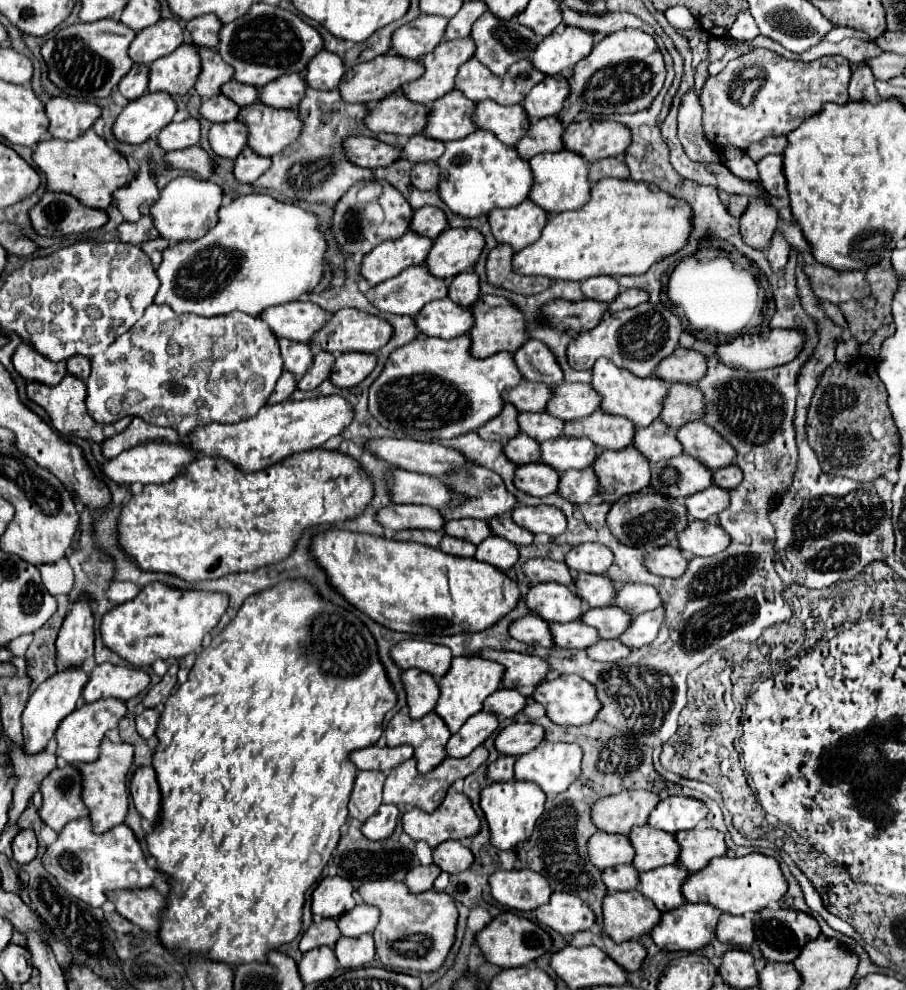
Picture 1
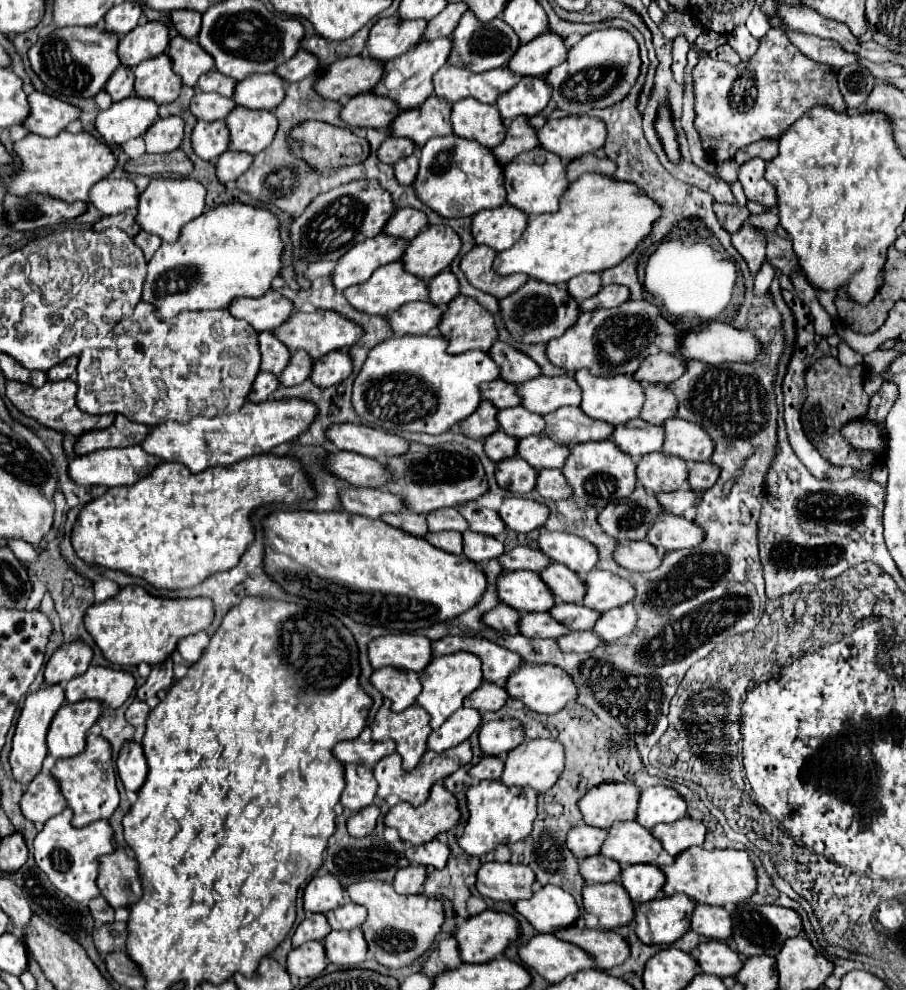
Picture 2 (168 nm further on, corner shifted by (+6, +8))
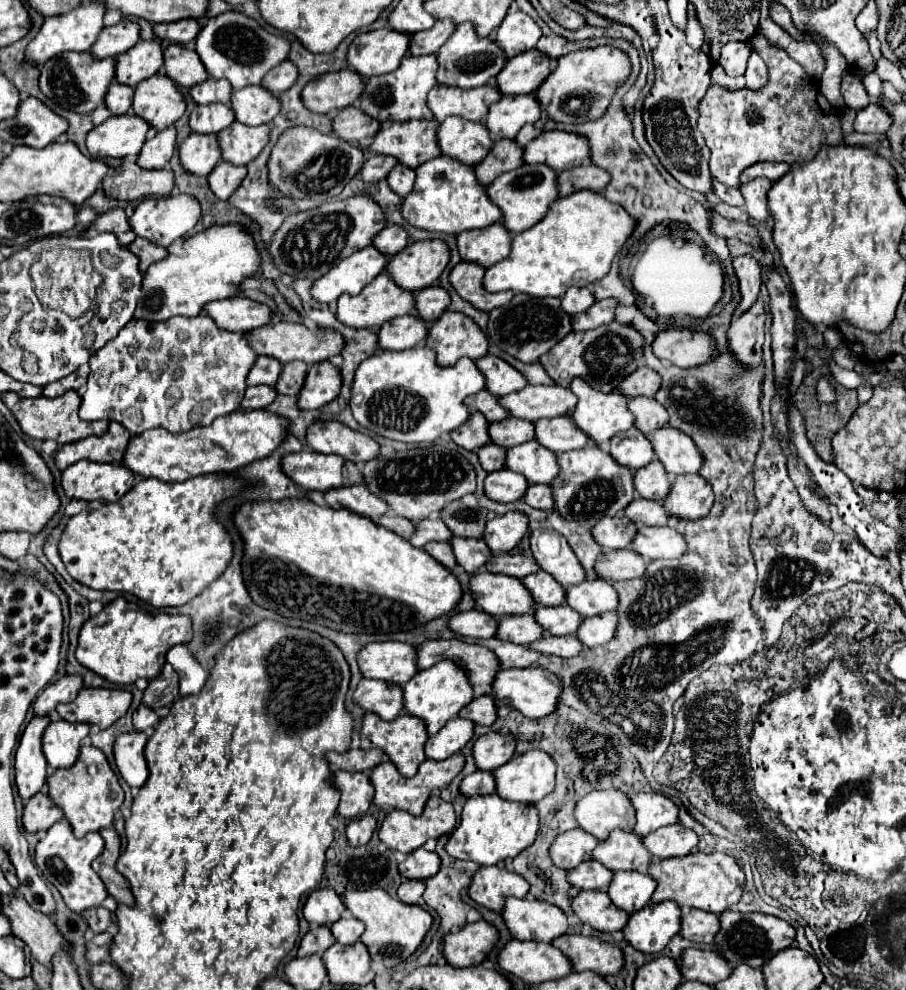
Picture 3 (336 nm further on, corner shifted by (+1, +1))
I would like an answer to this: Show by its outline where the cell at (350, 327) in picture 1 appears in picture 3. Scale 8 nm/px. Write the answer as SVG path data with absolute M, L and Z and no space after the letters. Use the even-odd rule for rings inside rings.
M269 322L267 326L259 326L259 330L251 330L245 334L247 344L253 348L257 356L271 356L277 358L281 364L301 360L305 364L317 364L327 360L333 354L339 354L343 348L343 336L339 336L335 330L307 330L303 324L291 324L291 322Z

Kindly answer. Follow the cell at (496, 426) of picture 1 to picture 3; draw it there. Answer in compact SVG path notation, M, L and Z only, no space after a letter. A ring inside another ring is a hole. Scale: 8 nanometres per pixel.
M471 412L469 420L467 420L463 426L455 428L449 436L451 436L451 440L453 440L457 446L475 452L475 450L479 450L481 446L485 446L485 444L489 442L487 426L489 426L489 424L487 424L487 420L483 418L483 414Z

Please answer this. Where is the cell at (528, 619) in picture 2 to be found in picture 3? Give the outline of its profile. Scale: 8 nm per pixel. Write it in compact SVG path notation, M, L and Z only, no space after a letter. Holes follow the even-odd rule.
M513 614L513 616L499 616L497 618L495 638L499 638L499 640L529 646L531 642L539 640L541 636L543 636L543 628L529 614L523 614L523 616Z

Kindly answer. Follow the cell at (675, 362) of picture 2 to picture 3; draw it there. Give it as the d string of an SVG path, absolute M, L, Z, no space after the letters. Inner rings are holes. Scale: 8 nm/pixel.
M639 368L635 370L635 374L629 374L621 384L619 384L619 392L633 398L633 396L653 396L659 390L661 384L661 376L657 372L653 372L651 368Z

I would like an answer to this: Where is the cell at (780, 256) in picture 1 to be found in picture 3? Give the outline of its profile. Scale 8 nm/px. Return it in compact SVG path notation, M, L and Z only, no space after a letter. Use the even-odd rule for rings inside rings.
M759 298L745 314L733 318L729 330L727 330L727 340L729 340L729 350L747 366L749 370L757 368L763 362L763 322L765 322L765 310L763 310L763 300Z

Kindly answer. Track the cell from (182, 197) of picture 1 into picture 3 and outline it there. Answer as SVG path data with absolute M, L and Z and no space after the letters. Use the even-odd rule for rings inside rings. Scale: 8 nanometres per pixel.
M179 194L179 196L167 196L167 198L145 198L139 202L135 208L133 216L129 218L129 224L133 232L141 238L147 238L149 242L167 248L173 240L183 238L189 230L195 228L195 224L201 218L201 208L199 202L193 196Z

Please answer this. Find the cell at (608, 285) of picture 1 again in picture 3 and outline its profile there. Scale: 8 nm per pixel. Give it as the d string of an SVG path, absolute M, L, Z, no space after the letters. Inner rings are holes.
M571 288L561 298L561 306L567 314L579 314L579 312L587 310L593 302L595 302L595 298L587 288Z

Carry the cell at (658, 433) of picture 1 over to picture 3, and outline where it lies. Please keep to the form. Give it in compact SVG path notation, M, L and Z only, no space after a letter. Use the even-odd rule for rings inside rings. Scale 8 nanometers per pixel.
M637 428L625 430L623 434L615 434L611 438L611 456L631 470L639 470L653 460L653 448L647 436L643 436Z

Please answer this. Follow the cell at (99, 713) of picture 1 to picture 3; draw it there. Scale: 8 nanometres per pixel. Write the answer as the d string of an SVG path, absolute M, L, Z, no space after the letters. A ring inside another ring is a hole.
M61 718L53 720L43 732L43 746L45 758L51 768L67 768L75 764L81 740L89 734L91 726L87 724L71 724L63 722Z

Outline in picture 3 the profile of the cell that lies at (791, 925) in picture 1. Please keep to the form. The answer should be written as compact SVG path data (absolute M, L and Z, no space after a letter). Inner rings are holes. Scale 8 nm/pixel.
M729 908L719 916L719 922L721 928L719 934L715 936L715 950L733 966L749 964L753 968L761 968L767 960L775 956L775 952L789 948L795 940L795 928L789 922L769 914L757 914L757 912L743 914L737 912L735 908Z

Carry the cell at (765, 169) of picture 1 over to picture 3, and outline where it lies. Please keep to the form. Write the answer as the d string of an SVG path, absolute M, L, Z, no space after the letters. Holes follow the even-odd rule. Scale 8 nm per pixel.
M755 178L753 182L747 182L741 186L741 194L745 198L745 210L757 222L763 222L769 218L769 208L767 208L769 188L771 188L771 180L767 178Z

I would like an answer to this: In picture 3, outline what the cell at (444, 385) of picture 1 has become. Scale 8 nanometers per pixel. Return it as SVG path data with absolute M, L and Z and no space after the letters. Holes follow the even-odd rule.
M415 346L403 352L381 352L377 356L373 354L371 358L363 360L353 378L349 406L351 406L353 418L369 432L389 440L397 440L397 442L419 444L419 442L433 442L441 434L461 426L469 418L469 408L463 404L463 400L483 388L485 388L483 374L477 370L473 360L461 358L455 366L441 368L437 366L435 352L431 348Z

